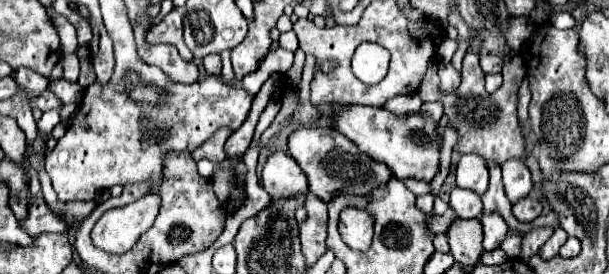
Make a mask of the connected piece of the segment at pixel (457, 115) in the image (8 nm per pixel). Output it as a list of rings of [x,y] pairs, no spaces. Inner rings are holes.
[[[466,53],[464,65],[462,65],[462,83],[450,95],[442,95],[438,91],[440,79],[438,79],[436,71],[438,71],[438,62],[436,59],[432,59],[428,73],[418,89],[418,95],[422,101],[442,101],[444,103],[444,113],[450,117],[450,125],[456,127],[460,133],[460,141],[458,141],[460,153],[478,153],[486,161],[492,159],[496,163],[504,163],[510,157],[524,157],[524,139],[522,139],[518,117],[516,117],[516,93],[526,75],[524,59],[522,61],[504,61],[504,69],[502,69],[504,83],[492,95],[486,93],[486,89],[484,89],[484,71],[480,67],[480,57],[476,53]],[[496,155],[506,155],[506,157],[496,157]]]

